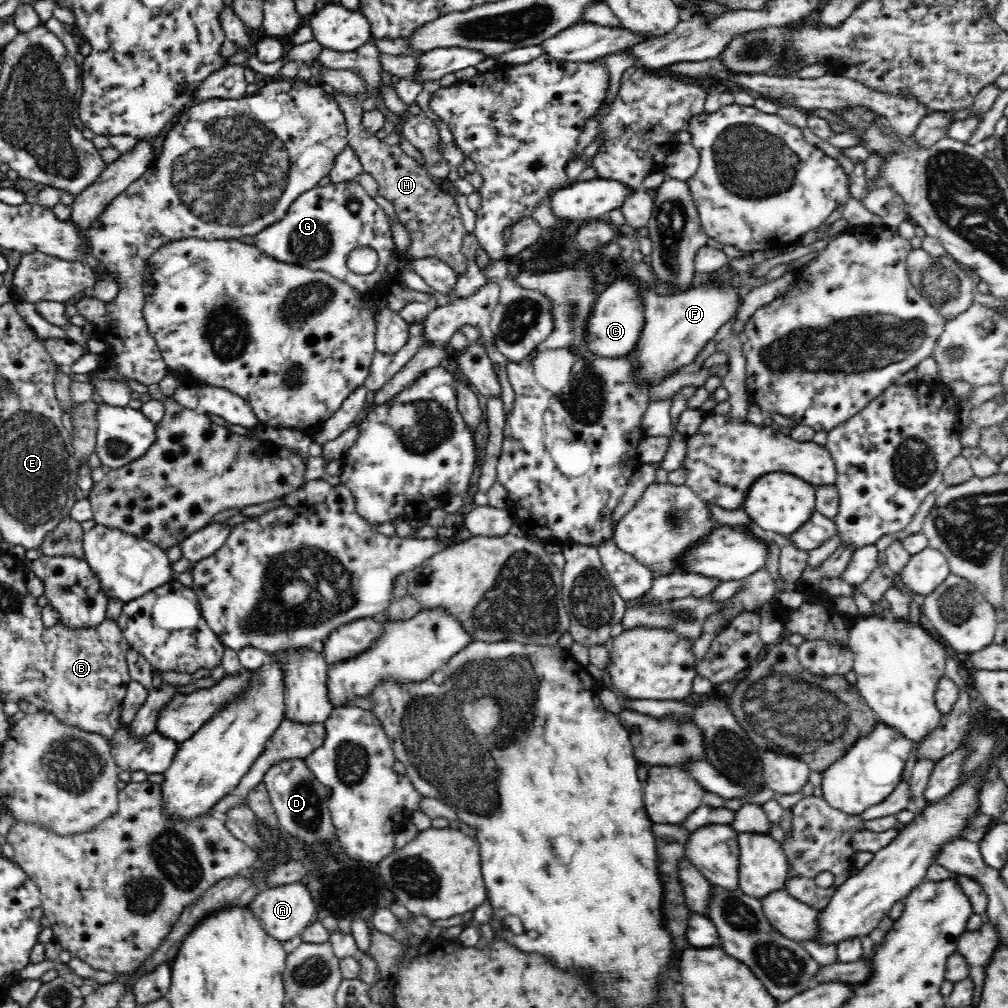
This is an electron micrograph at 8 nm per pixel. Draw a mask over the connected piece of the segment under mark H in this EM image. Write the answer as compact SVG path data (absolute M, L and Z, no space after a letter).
M332 90L331 93L338 101L346 119L347 146L354 149L364 172L376 180L378 195L393 204L399 222L408 231L410 243L406 246L405 254L411 258L435 256L450 265L456 277L461 277L468 268L468 259L462 253L462 244L467 233L454 198L450 197L447 191L434 185L432 175L418 166L416 160L407 156L400 146L387 145L362 127L360 116L364 108L362 104L356 102L356 95L348 97Z

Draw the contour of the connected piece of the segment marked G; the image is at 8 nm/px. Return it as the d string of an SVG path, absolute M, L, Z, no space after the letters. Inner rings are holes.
M356 181L331 182L327 186L308 189L291 204L282 220L257 232L254 239L254 245L265 255L279 262L325 270L347 282L370 303L382 304L386 295L385 287L401 278L400 272L394 276L388 272L388 258L392 256L395 246L388 216ZM362 246L376 250L378 264L374 272L357 275L346 266L346 258L354 248ZM368 288L376 290L372 299L372 293L364 294Z

